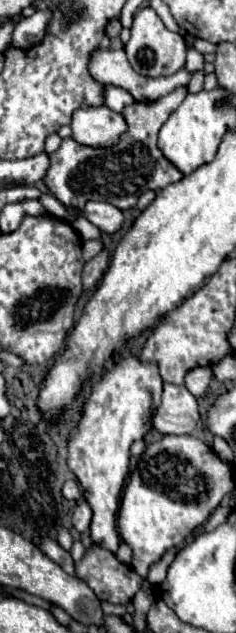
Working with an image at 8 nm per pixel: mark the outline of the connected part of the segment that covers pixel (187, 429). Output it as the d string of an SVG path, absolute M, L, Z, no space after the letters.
M165 384L161 406L153 414L153 428L163 434L191 434L199 422L197 398L177 384Z

